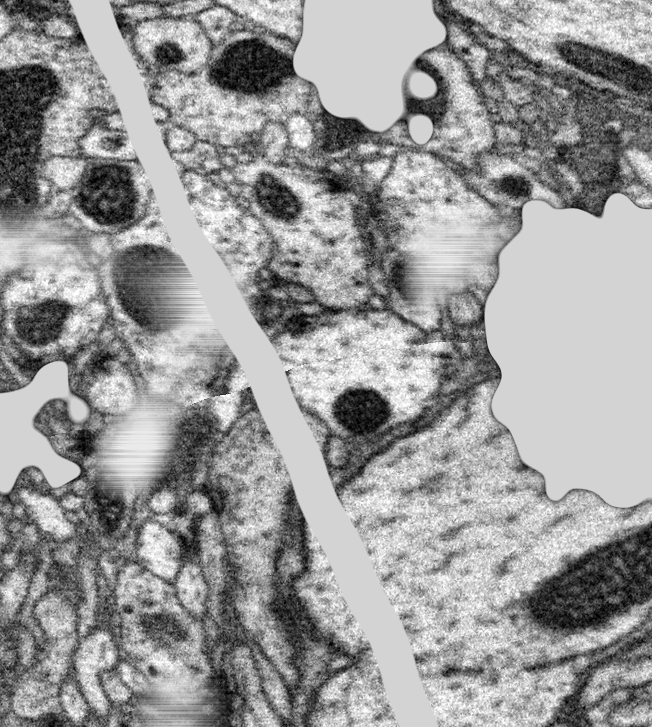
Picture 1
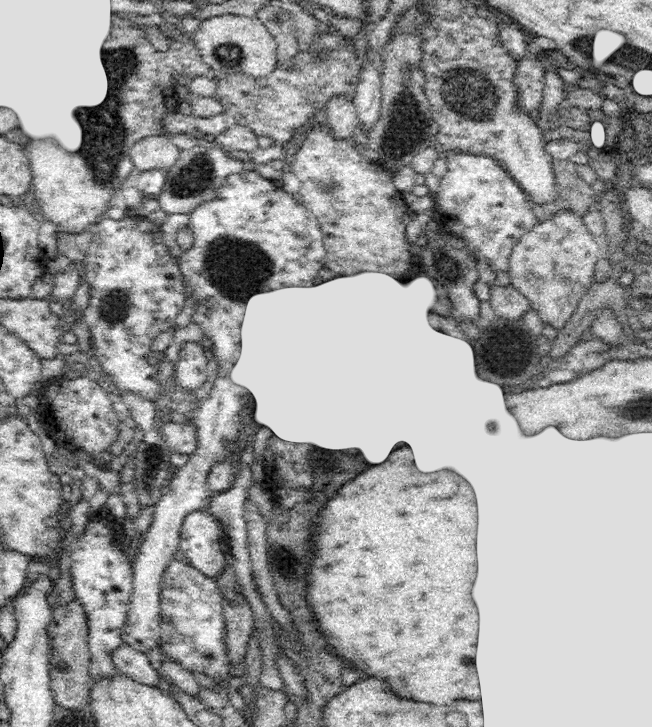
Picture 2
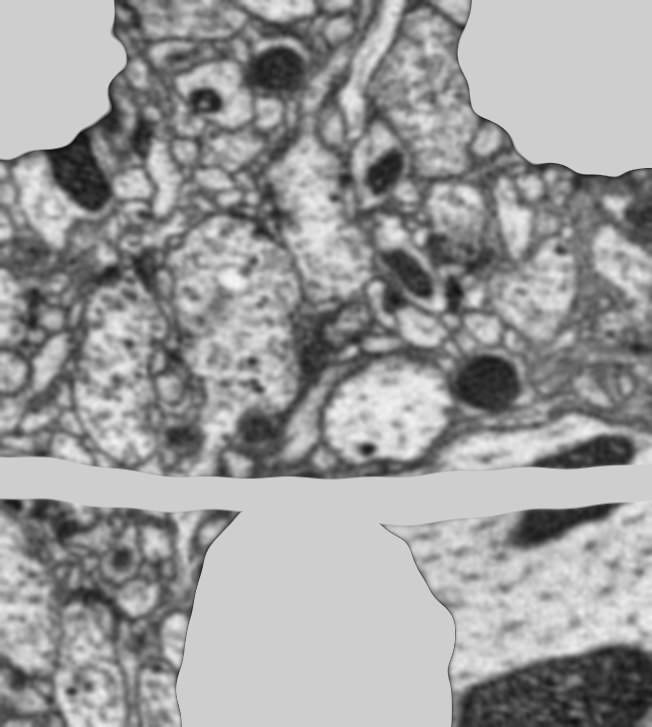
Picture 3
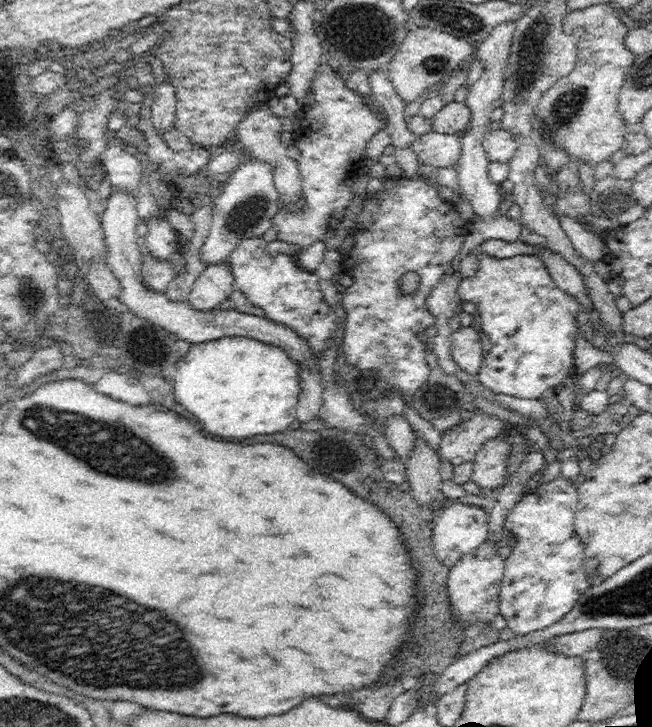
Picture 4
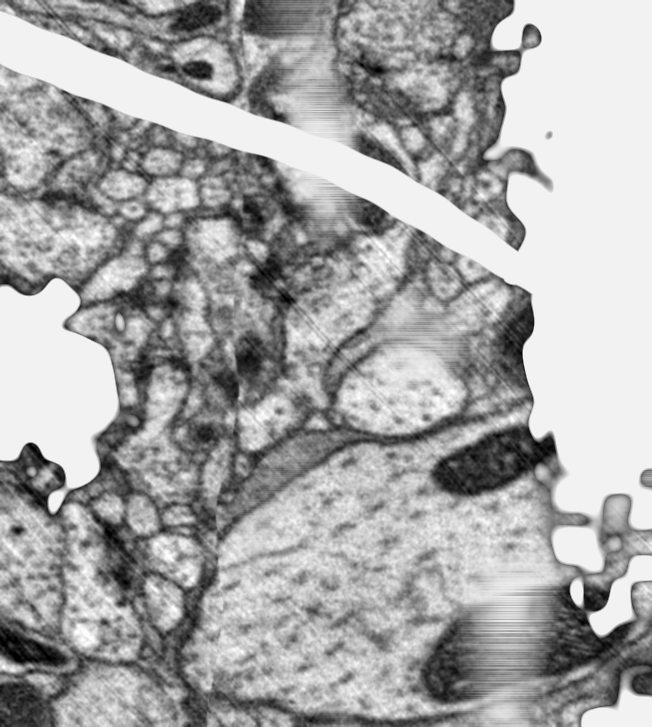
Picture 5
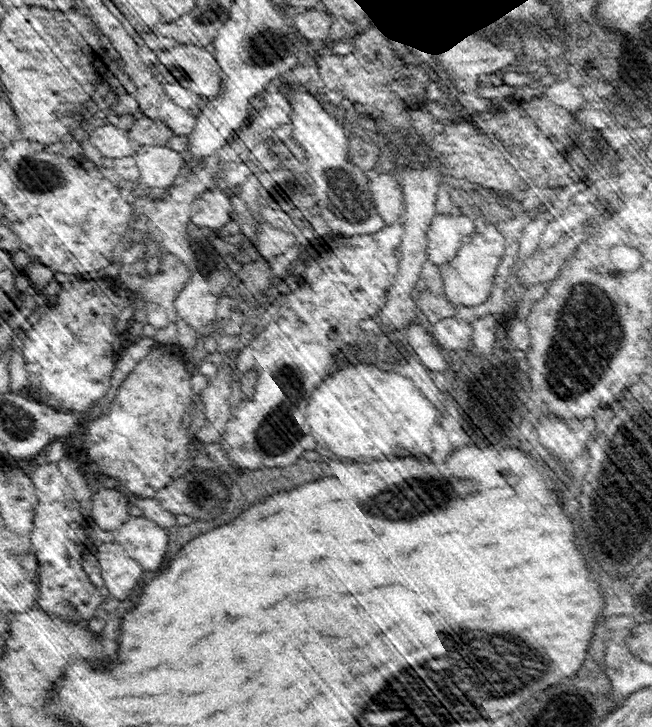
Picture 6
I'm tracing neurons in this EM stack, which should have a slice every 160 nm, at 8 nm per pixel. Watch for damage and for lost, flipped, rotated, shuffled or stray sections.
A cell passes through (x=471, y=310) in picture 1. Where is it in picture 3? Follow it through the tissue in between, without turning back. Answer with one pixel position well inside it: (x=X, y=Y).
(x=487, y=327)

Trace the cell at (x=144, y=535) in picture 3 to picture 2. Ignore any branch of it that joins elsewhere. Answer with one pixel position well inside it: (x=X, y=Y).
(x=180, y=438)

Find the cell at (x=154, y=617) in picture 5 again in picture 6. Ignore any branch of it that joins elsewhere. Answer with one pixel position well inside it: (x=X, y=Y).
(x=122, y=572)

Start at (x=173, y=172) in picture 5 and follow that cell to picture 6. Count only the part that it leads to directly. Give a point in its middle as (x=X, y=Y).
(x=147, y=131)

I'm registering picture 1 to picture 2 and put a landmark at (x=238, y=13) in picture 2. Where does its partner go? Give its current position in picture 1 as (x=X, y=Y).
(x=168, y=19)

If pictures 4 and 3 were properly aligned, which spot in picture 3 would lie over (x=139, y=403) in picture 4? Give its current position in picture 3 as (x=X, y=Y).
(x=492, y=436)

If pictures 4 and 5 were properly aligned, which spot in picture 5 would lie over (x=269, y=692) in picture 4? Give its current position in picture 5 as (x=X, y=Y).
(x=378, y=694)

